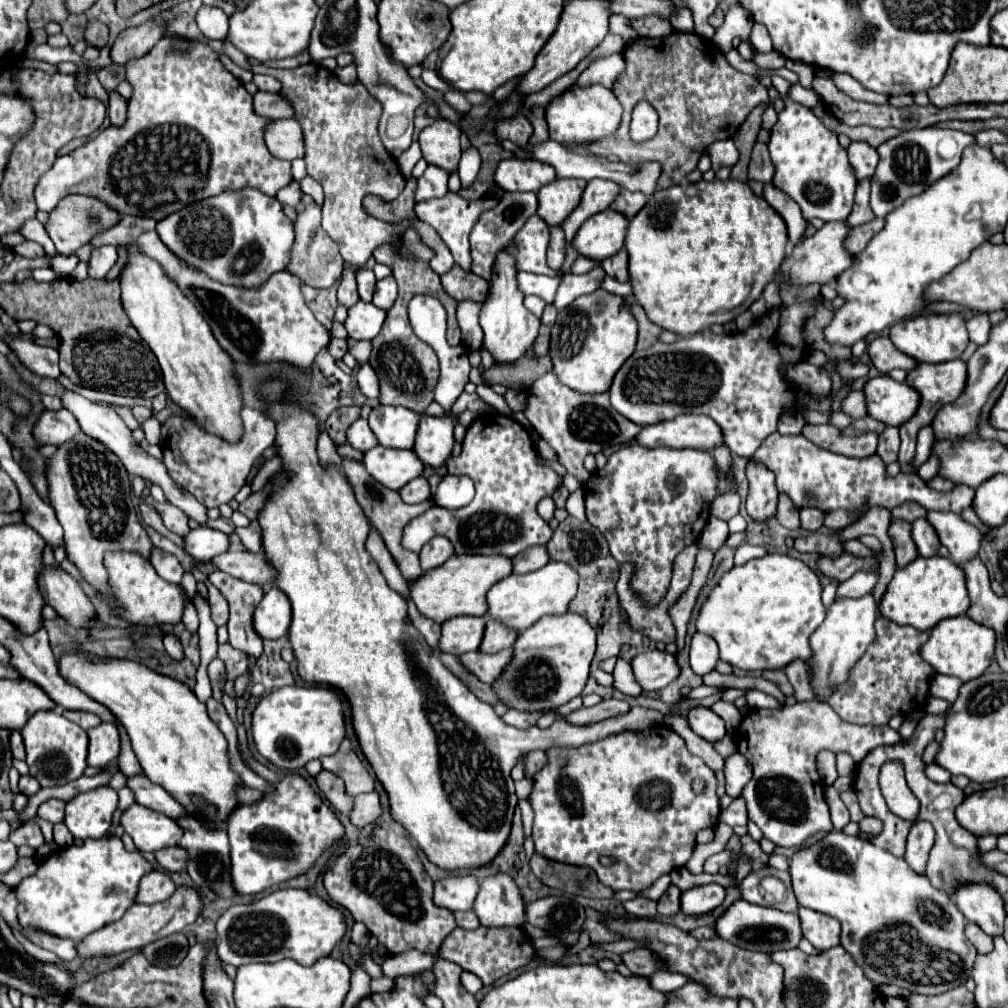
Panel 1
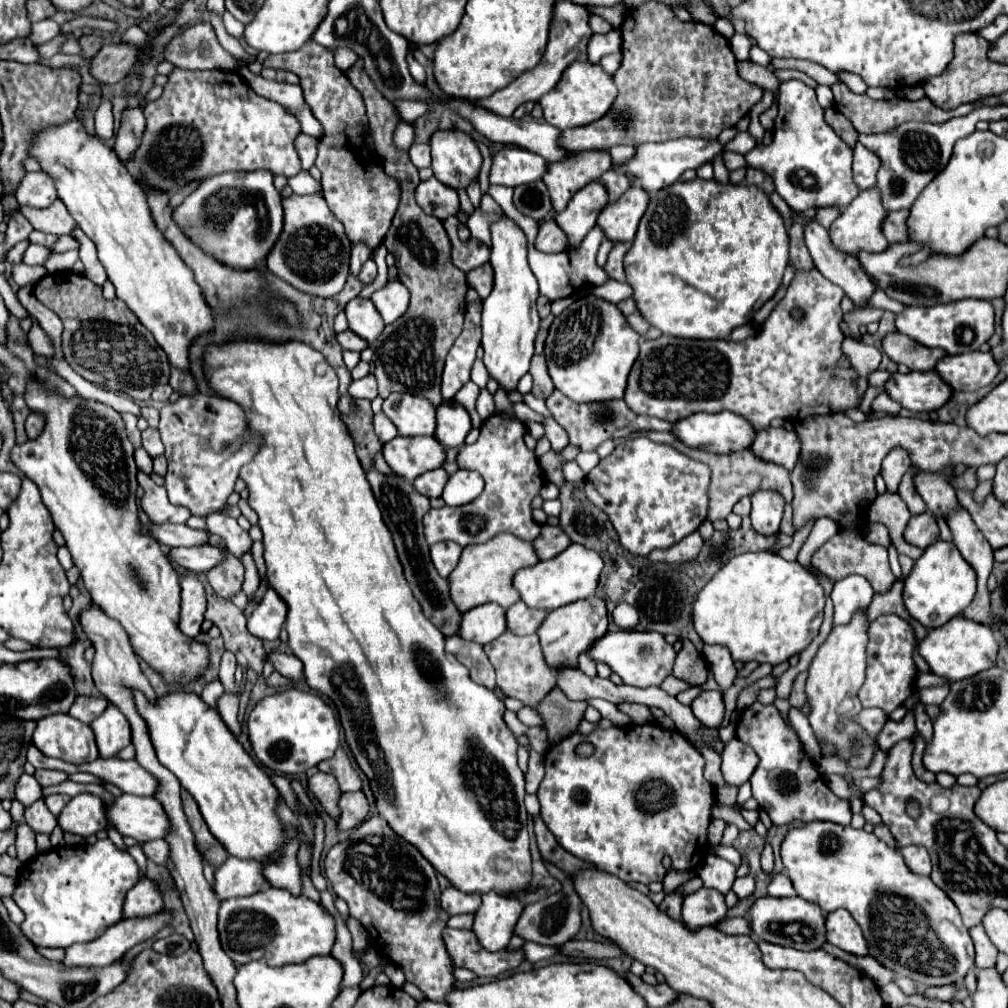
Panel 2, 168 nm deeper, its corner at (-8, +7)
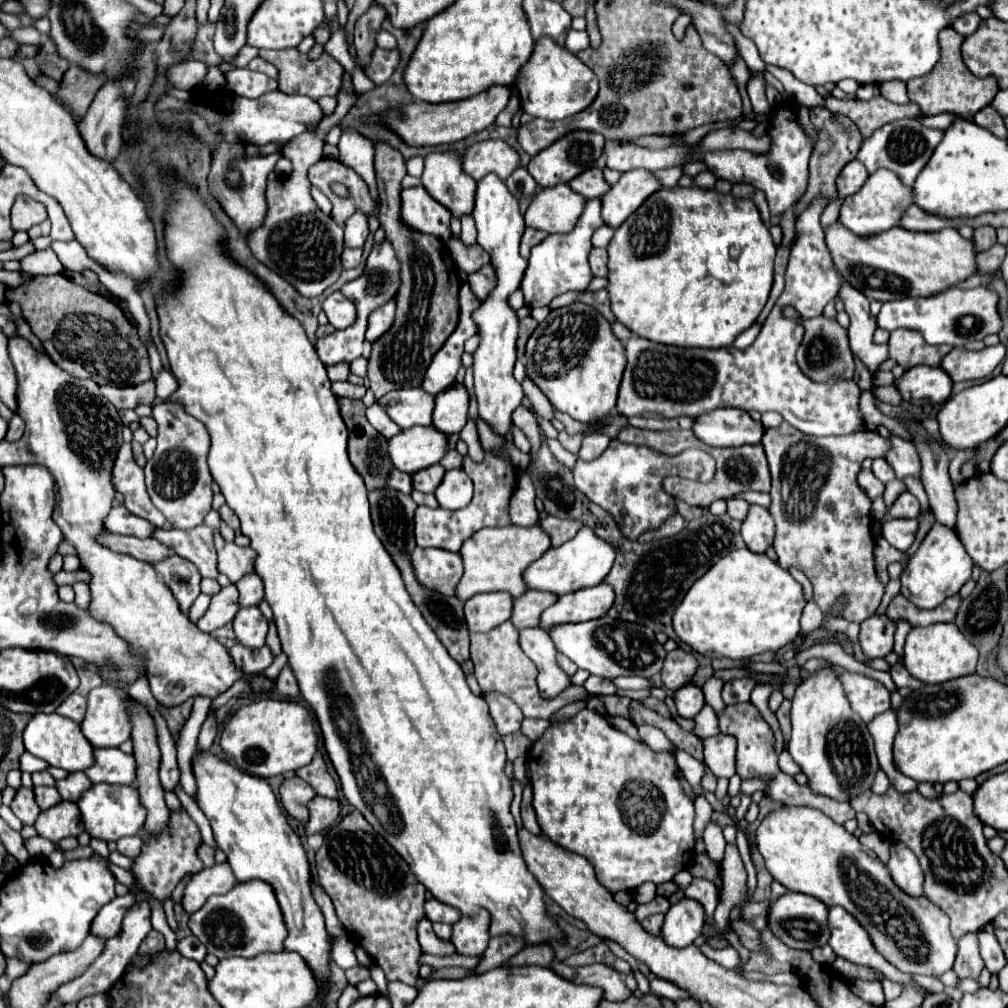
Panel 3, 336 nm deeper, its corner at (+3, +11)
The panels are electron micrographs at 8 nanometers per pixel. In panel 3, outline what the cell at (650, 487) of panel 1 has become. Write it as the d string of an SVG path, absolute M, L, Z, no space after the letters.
M612 440L610 446L592 462L578 460L572 474L576 488L594 504L612 514L620 532L628 540L636 540L642 532L658 530L670 516L678 514L674 496L666 494L662 482L666 476L680 476L688 480L708 482L714 476L714 460L702 450L688 450L678 456L660 454L652 448Z

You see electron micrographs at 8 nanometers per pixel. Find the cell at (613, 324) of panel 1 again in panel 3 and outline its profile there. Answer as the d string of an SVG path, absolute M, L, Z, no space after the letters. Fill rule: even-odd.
M574 302L570 306L552 310L544 322L532 332L526 344L526 372L534 384L548 396L552 406L564 414L570 414L574 420L592 422L606 418L614 412L618 386L626 366L624 344L612 334L610 322L592 306ZM562 348L588 348L576 366L566 370L560 376L546 378L538 372L538 366L558 366L558 362L570 362L564 356Z

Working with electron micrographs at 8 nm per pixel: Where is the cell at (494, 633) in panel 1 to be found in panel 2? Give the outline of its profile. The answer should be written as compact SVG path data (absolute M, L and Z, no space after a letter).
M519 600L517 604L513 604L507 610L507 628L511 632L519 634L519 636L523 636L523 634L535 634L547 614L549 614L547 610L527 608L527 604L523 604Z

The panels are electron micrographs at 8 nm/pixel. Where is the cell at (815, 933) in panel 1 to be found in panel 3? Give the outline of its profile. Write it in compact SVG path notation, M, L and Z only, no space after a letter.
M834 906L828 910L828 928L830 928L828 944L840 958L854 964L872 966L874 970L880 970L892 982L908 982L918 986L910 974L904 974L898 968L894 968L888 960L884 960L874 950L864 928L858 924L858 920L852 914L844 912L844 908Z

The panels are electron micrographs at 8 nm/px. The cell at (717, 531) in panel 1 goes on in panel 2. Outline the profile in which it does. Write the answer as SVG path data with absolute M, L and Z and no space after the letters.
M647 432L647 438L659 442L659 444L669 444L675 446L675 450L683 452L695 460L705 462L711 470L713 470L713 478L711 478L711 486L707 490L709 496L709 510L707 510L707 518L719 520L719 518L727 518L733 510L733 506L743 498L743 496L751 496L759 490L775 490L779 492L787 504L791 504L793 500L793 488L791 488L791 480L789 480L789 472L785 468L779 468L777 464L763 464L763 460L759 460L751 450L741 450L741 452L731 452L731 454L711 454L707 450L695 450L685 446L683 442L679 442L671 432Z

